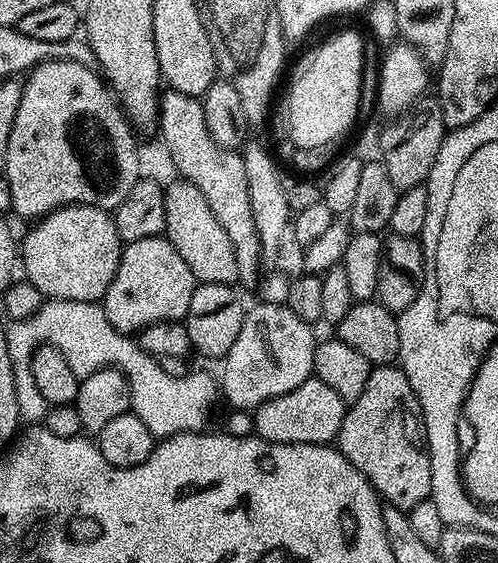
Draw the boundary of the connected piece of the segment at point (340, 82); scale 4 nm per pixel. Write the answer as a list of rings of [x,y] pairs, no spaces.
[[[344,29],[300,57],[288,81],[288,133],[295,147],[315,147],[317,143],[339,142],[340,136],[356,125],[358,95],[364,66],[363,36]]]

